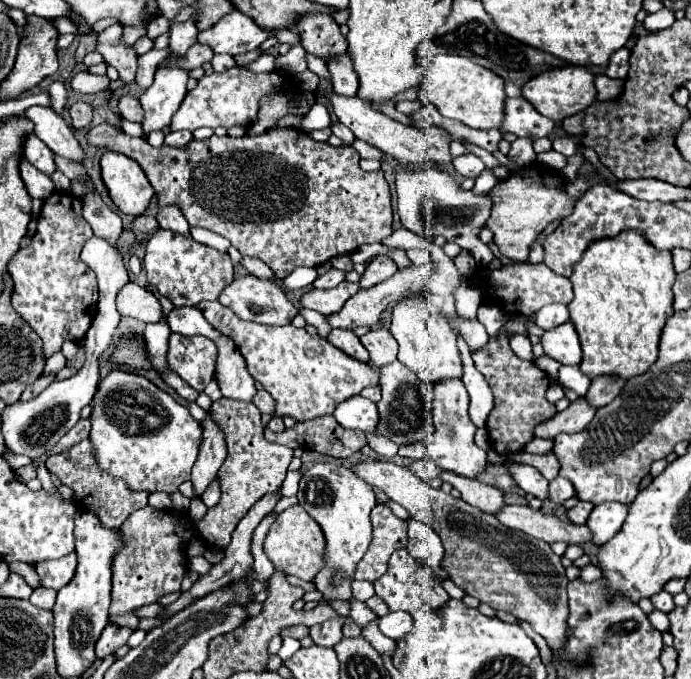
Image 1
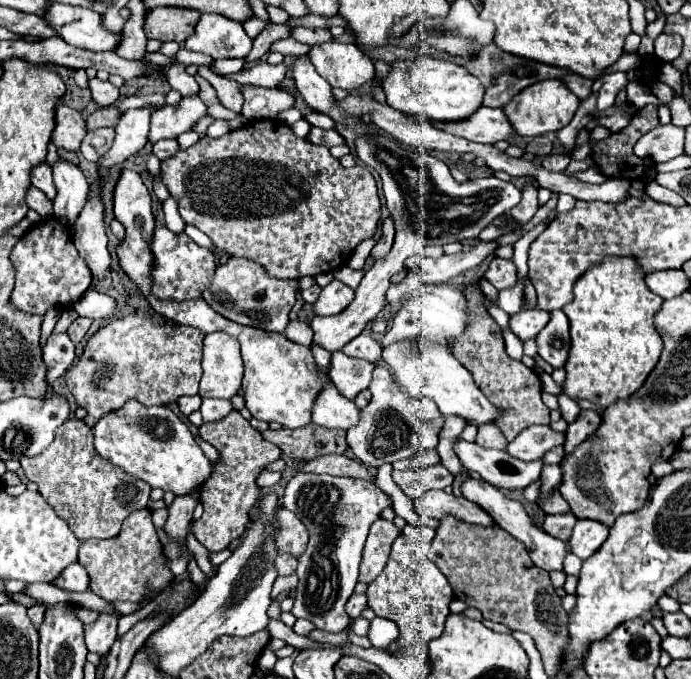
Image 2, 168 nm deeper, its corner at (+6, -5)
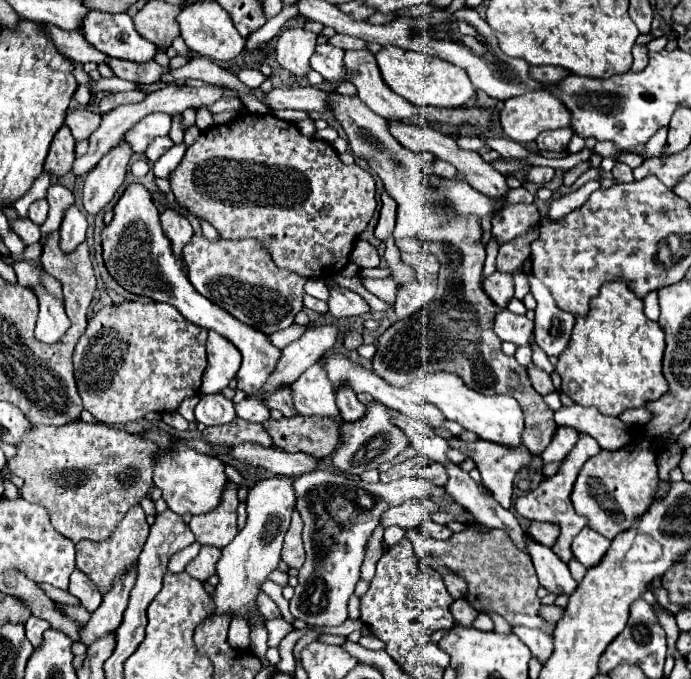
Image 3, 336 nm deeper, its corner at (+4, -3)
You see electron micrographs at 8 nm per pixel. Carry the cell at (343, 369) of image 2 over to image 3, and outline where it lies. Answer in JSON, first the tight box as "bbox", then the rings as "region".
{"bbox":[336,388,366,422],"region":[[[342,388],[342,390],[336,394],[336,406],[338,406],[340,418],[342,418],[344,422],[356,422],[356,420],[360,420],[360,416],[364,416],[364,412],[366,412],[366,406],[358,402],[356,394],[354,394],[350,388]]]}

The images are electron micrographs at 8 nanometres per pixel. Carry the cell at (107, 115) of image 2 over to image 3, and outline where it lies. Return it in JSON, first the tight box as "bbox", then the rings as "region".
{"bbox":[64,108,100,140],"region":[[[88,108],[72,110],[64,120],[64,126],[70,128],[76,140],[86,140],[98,128],[98,124],[100,124],[100,114],[94,114]]]}

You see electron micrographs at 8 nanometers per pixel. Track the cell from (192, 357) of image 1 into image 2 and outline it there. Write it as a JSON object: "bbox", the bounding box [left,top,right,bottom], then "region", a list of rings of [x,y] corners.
{"bbox":[66,312,204,428],"region":[[[150,312],[114,318],[88,340],[78,364],[66,372],[70,392],[78,406],[88,412],[84,422],[92,428],[104,414],[124,406],[128,398],[136,398],[146,406],[158,406],[176,402],[184,394],[198,394],[202,340],[204,334],[188,326],[154,326]]]}

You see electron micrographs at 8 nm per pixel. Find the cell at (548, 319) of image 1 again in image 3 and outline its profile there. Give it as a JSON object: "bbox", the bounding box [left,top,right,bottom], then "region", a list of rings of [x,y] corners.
{"bbox":[494,310,534,346],"region":[[[500,310],[494,318],[494,332],[502,342],[526,346],[530,342],[534,324],[526,316],[516,316],[508,310]]]}

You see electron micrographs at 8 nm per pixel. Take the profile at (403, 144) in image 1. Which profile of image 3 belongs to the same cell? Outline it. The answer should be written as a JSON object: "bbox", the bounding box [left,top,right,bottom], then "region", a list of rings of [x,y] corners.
{"bbox":[274,26,316,76],"region":[[[302,26],[282,28],[278,42],[274,44],[278,64],[290,70],[294,76],[306,76],[310,70],[308,60],[316,48],[316,38],[316,34],[304,30]]]}

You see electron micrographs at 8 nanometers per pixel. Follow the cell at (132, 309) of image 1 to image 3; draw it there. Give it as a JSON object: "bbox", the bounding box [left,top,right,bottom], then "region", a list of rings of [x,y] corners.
{"bbox":[200,330,242,394],"region":[[[214,330],[208,332],[206,354],[208,354],[208,366],[202,376],[200,392],[202,394],[216,394],[222,388],[226,388],[228,382],[236,376],[242,356],[230,340],[226,340],[224,336],[220,336]]]}

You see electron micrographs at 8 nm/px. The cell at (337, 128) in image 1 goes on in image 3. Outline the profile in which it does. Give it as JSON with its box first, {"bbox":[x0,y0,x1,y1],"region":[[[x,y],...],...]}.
{"bbox":[270,110,308,122],"region":[[[270,110],[272,116],[280,118],[280,120],[286,120],[286,122],[300,122],[300,120],[306,120],[308,114],[306,112],[298,112],[298,110]]]}

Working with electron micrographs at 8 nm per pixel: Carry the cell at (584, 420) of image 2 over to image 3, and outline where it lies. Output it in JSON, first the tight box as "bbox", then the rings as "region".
{"bbox":[516,434,600,562],"region":[[[580,434],[580,440],[578,444],[572,448],[572,452],[562,460],[562,468],[556,476],[544,480],[536,490],[530,490],[526,496],[518,498],[516,500],[516,510],[518,514],[522,514],[524,518],[528,520],[538,520],[538,522],[550,522],[550,524],[558,524],[560,526],[560,536],[556,540],[556,544],[552,546],[552,552],[562,560],[562,562],[570,562],[572,560],[572,552],[570,552],[570,544],[574,540],[574,536],[588,524],[588,520],[584,520],[584,516],[576,514],[576,510],[572,508],[572,502],[570,502],[570,492],[572,492],[572,486],[574,486],[574,480],[582,468],[582,464],[596,456],[596,452],[600,452],[600,446],[598,442],[588,436],[588,434]]]}

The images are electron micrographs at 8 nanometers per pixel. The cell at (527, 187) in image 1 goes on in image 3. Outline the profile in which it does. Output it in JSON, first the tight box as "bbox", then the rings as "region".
{"bbox":[482,272,514,310],"region":[[[494,272],[490,278],[482,282],[482,288],[500,310],[504,310],[514,296],[514,280],[510,274]]]}

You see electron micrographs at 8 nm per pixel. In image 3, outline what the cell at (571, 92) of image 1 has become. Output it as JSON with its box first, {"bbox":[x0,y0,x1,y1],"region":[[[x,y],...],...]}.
{"bbox":[500,92,572,142],"region":[[[528,92],[508,98],[500,110],[500,124],[508,138],[534,142],[540,132],[570,126],[572,114],[550,92]]]}

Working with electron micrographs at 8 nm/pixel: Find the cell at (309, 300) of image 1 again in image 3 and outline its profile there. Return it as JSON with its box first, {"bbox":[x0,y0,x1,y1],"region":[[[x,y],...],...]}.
{"bbox":[328,286,370,318],"region":[[[340,286],[330,288],[328,306],[330,306],[330,314],[334,318],[352,318],[352,316],[362,316],[362,314],[370,312],[370,306],[362,296],[358,296],[352,290],[340,288]]]}

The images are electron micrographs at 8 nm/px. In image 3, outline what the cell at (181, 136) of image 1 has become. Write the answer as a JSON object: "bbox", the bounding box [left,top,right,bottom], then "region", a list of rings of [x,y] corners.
{"bbox":[144,136,172,162],"region":[[[162,136],[162,138],[152,140],[152,144],[148,144],[148,148],[146,148],[144,154],[146,154],[148,162],[156,162],[170,146],[172,146],[172,140],[168,136]]]}

